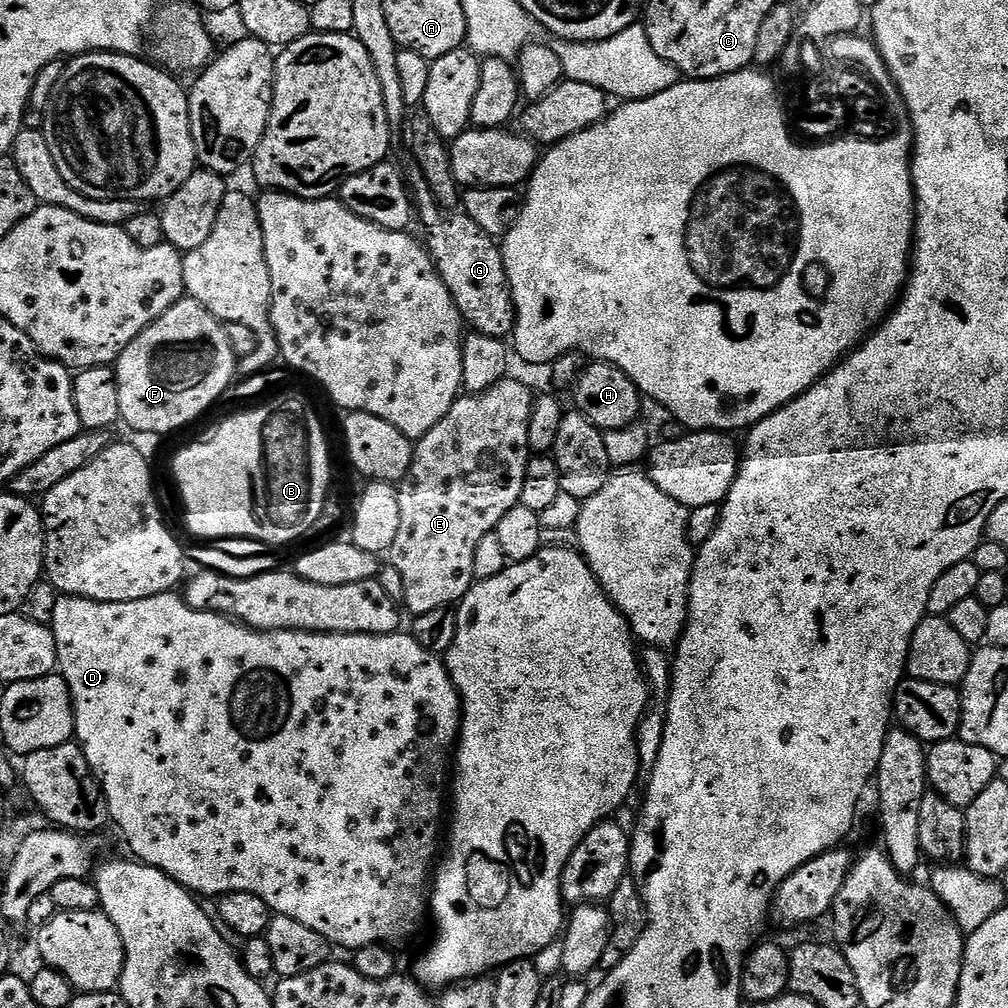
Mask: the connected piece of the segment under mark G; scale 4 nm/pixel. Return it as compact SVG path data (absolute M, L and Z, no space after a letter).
M409 167L406 183L418 213L418 224L424 227L428 235L426 247L436 264L446 290L454 298L463 323L469 324L472 332L481 332L487 336L508 338L513 335L516 326L516 301L514 288L504 268L504 254L501 245L474 222L463 210L445 210L430 194L430 186L418 167Z

